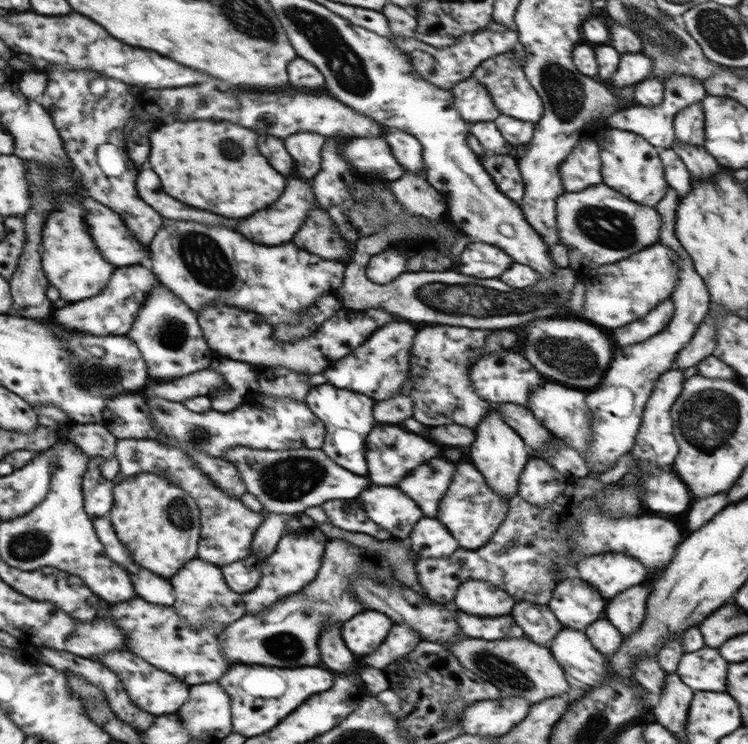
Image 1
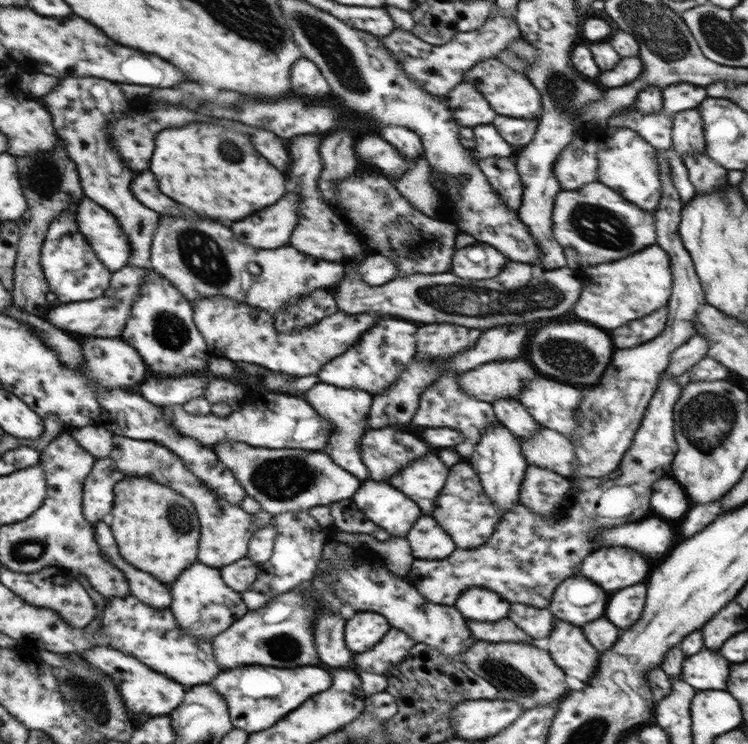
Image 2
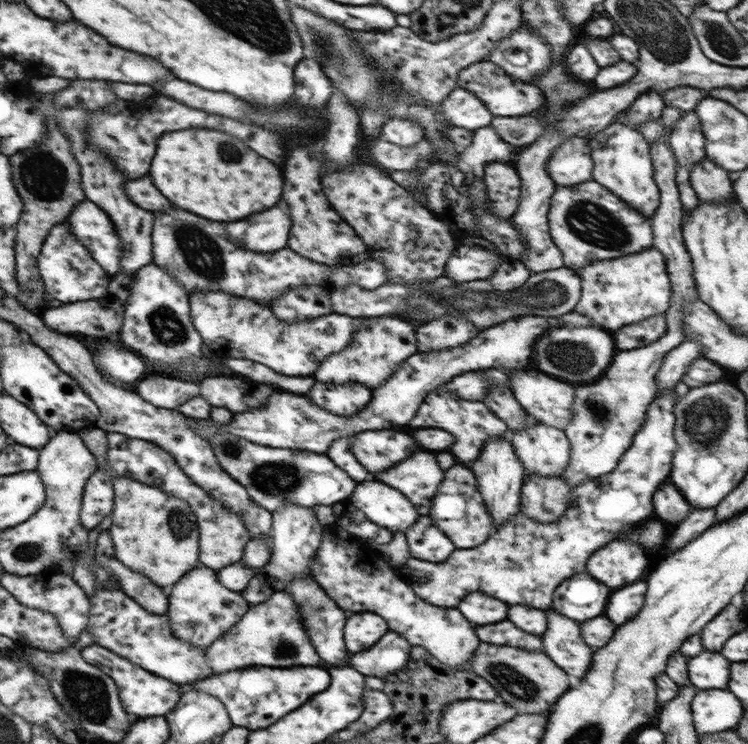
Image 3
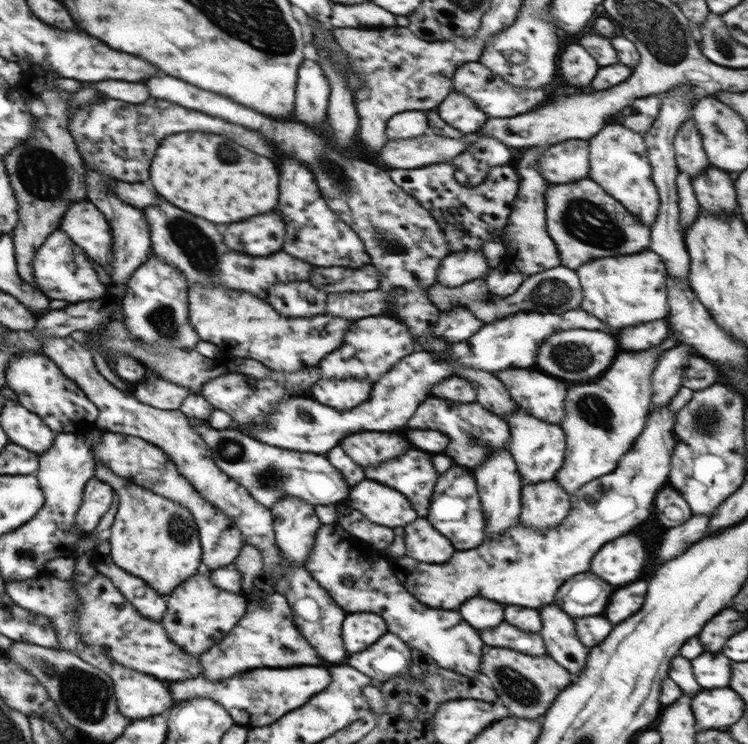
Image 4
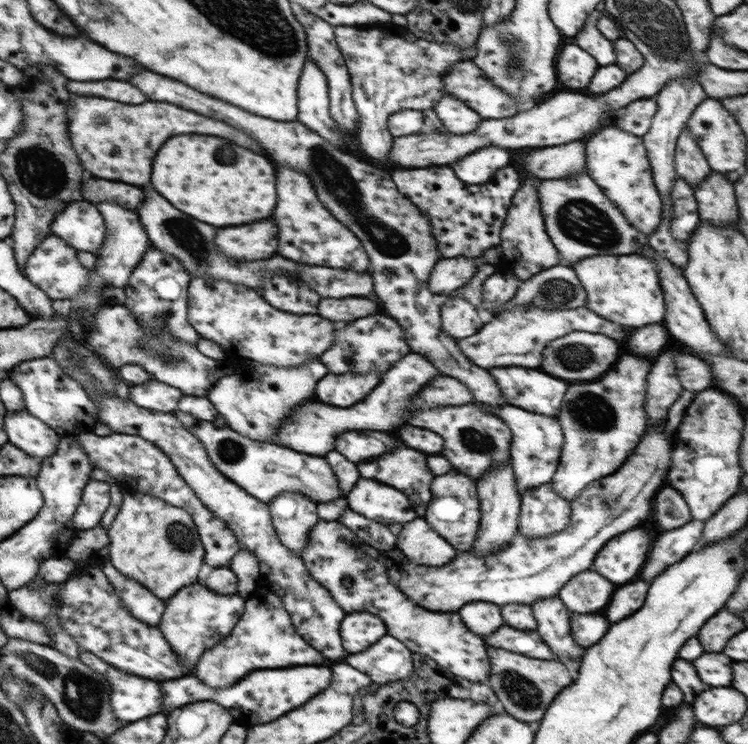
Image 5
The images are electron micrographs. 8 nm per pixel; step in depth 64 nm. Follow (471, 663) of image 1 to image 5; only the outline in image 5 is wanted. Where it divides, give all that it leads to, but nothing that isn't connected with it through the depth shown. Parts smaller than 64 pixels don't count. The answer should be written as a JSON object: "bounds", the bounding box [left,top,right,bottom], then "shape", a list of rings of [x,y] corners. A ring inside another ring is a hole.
{"bounds":[486,645,573,725],"shape":[[[490,645],[486,652],[490,660],[489,687],[497,696],[502,711],[516,720],[537,725],[556,695],[565,686],[573,684],[569,668],[559,660],[535,659]]]}

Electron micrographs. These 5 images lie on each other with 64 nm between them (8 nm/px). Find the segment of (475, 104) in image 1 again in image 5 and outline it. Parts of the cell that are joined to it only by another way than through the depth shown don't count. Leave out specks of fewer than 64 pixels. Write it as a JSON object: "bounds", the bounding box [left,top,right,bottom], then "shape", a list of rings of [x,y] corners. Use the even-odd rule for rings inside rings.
{"bounds":[434,94,484,135],"shape":[[[446,94],[438,104],[434,106],[436,115],[442,121],[444,130],[457,135],[465,135],[474,132],[484,118],[466,105],[466,102]]]}

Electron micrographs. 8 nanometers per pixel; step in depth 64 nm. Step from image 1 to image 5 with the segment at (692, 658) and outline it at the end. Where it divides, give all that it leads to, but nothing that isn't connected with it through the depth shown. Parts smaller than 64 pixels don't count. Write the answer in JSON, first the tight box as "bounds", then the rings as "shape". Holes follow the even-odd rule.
{"bounds":[694,654,732,686],"shape":[[[702,654],[696,658],[694,668],[700,680],[708,686],[730,686],[732,682],[732,660],[724,654]]]}

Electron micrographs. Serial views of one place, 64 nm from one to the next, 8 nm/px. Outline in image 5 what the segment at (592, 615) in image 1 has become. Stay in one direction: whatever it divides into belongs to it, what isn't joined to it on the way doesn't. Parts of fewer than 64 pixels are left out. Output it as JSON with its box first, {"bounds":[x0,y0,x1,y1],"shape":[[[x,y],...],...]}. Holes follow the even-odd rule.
{"bounds":[558,570,619,614],"shape":[[[586,570],[570,579],[558,591],[558,598],[574,614],[599,614],[619,586],[594,570]]]}

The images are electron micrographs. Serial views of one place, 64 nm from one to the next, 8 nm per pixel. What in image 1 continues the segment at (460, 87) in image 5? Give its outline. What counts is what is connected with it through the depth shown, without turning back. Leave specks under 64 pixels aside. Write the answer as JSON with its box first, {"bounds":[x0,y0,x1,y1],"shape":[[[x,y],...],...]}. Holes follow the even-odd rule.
{"bounds":[472,51,544,123],"shape":[[[506,51],[484,60],[474,68],[472,77],[478,79],[488,89],[488,93],[492,95],[492,99],[494,99],[494,103],[496,103],[500,113],[532,123],[536,123],[542,118],[542,114],[544,114],[542,97],[540,97],[535,88],[532,88],[523,71],[523,64],[516,59],[514,53]]]}

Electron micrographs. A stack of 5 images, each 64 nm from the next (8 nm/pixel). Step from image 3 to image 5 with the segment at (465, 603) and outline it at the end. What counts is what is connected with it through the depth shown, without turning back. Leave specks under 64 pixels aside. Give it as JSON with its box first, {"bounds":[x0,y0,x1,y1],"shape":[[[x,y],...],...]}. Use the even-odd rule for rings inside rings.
{"bounds":[458,602,504,638],"shape":[[[470,602],[462,610],[458,610],[458,614],[462,616],[466,627],[482,638],[488,637],[504,624],[500,616],[500,605],[490,602]]]}

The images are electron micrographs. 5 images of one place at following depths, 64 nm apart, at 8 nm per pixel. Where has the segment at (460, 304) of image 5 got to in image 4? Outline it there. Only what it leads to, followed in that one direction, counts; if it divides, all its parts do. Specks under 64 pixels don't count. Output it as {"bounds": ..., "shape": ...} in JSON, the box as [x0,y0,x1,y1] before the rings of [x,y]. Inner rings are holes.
{"bounds":[432,306,482,345],"shape":[[[456,306],[440,313],[438,321],[432,325],[432,336],[434,340],[444,340],[453,345],[468,340],[482,326],[482,320],[478,320],[468,308]]]}

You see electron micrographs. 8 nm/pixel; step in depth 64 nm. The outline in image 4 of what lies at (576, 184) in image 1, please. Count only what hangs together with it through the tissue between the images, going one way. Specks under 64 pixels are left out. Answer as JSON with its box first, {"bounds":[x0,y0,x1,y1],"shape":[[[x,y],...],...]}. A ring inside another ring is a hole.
{"bounds":[536,139,589,184],"shape":[[[568,139],[546,148],[536,167],[551,183],[570,184],[589,177],[588,158],[588,140]]]}

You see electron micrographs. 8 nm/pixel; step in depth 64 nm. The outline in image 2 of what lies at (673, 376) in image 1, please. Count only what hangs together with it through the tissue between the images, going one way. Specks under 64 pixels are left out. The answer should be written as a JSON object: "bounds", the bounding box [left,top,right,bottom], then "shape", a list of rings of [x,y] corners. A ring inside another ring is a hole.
{"bounds":[410,377,682,608],"shape":[[[661,377],[634,435],[634,442],[618,466],[618,478],[572,479],[570,490],[550,518],[532,513],[518,501],[503,514],[494,534],[482,546],[457,548],[446,560],[414,560],[410,582],[434,604],[452,606],[462,590],[476,584],[498,592],[511,604],[549,608],[555,588],[564,579],[580,573],[582,561],[596,550],[598,531],[602,527],[614,527],[650,516],[652,484],[662,474],[670,474],[672,461],[678,452],[673,408],[682,389],[676,377]]]}

